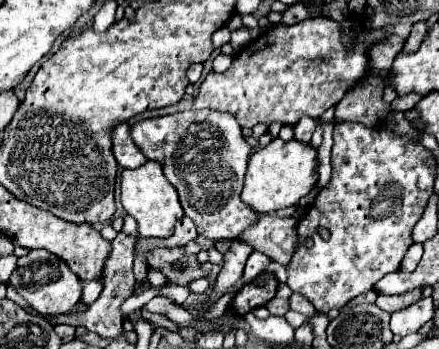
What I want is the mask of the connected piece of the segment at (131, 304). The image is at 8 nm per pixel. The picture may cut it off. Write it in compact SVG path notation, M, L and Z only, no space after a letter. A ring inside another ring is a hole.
M162 286L156 288L151 287L140 294L132 294L122 304L121 313L126 317L130 312L141 309L150 300L158 296L161 288Z

